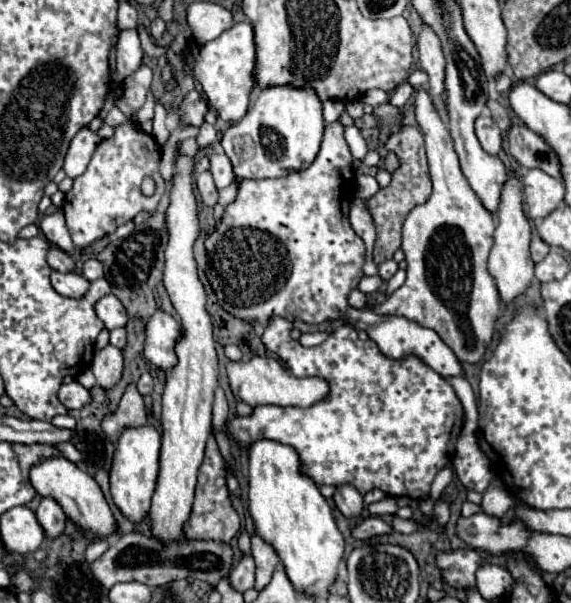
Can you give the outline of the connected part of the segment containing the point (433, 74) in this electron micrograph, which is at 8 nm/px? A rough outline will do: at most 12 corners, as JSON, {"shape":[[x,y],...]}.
{"shape":[[428,26],[418,38],[420,64],[430,76],[428,90],[444,110],[444,54]]}

